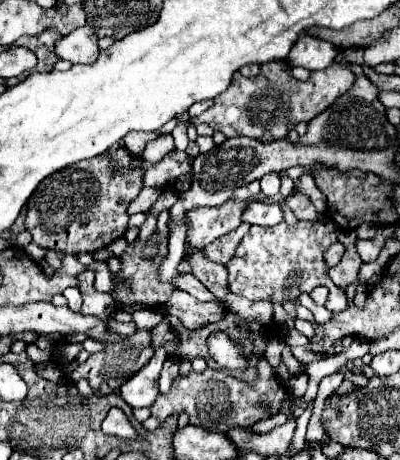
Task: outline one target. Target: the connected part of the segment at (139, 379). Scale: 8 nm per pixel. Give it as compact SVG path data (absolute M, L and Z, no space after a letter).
M159 348L155 352L155 356L137 374L133 374L129 378L129 382L125 382L119 388L119 396L131 408L143 408L143 406L153 404L153 400L159 394L157 380L159 380L159 370L161 370L165 360L167 360L167 352L165 352L165 348Z

